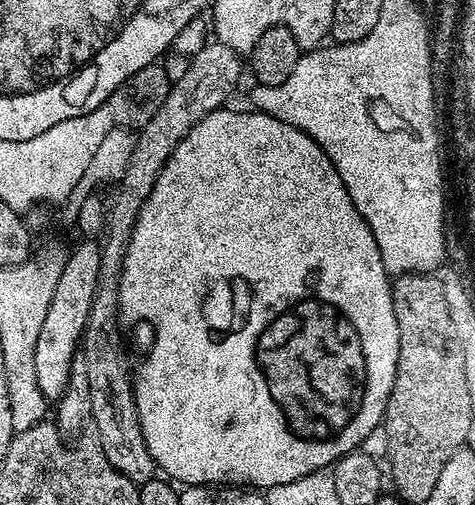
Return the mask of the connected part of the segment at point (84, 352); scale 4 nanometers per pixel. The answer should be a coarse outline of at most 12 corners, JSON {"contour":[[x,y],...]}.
{"contour":[[190,55],[137,131],[101,238],[81,341],[93,432],[138,486],[157,467],[117,330],[137,216],[173,148],[234,92],[245,62]]}

